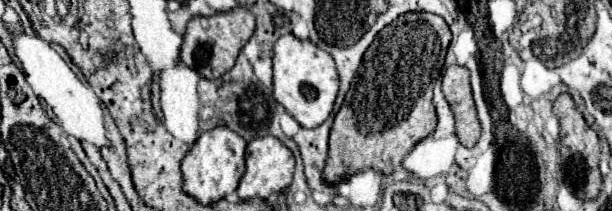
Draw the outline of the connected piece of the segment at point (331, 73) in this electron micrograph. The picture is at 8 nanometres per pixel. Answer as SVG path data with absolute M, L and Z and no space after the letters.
M284 34L274 44L274 98L298 120L304 128L320 126L332 112L338 94L338 72L334 58L310 40L298 40L294 34Z

